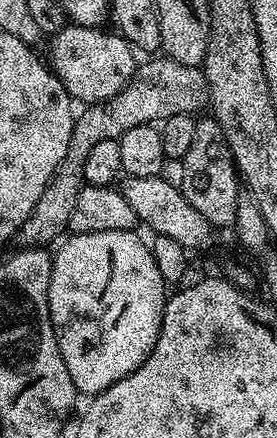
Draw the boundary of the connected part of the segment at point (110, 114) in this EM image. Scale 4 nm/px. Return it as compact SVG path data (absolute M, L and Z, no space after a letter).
M156 55L139 66L136 76L118 95L105 101L98 101L87 106L84 114L77 116L72 123L70 147L58 167L58 171L50 179L46 191L42 191L42 199L34 207L34 211L20 228L18 241L24 247L48 247L51 241L61 232L67 230L70 214L74 211L74 202L78 200L84 179L86 155L90 155L90 147L103 141L119 141L130 127L163 123L170 115L183 113L199 114L209 108L207 79L203 68L194 65L183 65L173 61L167 55Z

